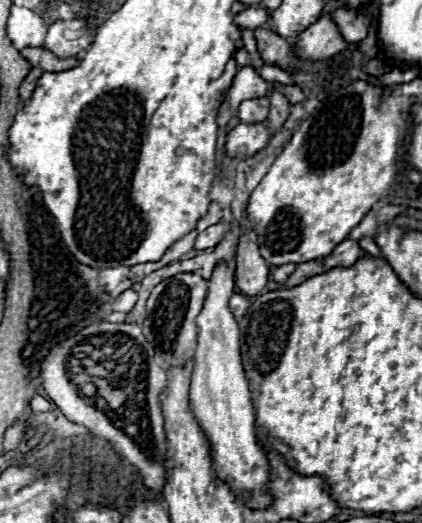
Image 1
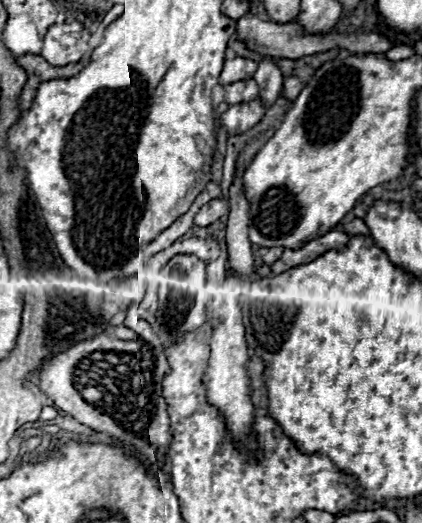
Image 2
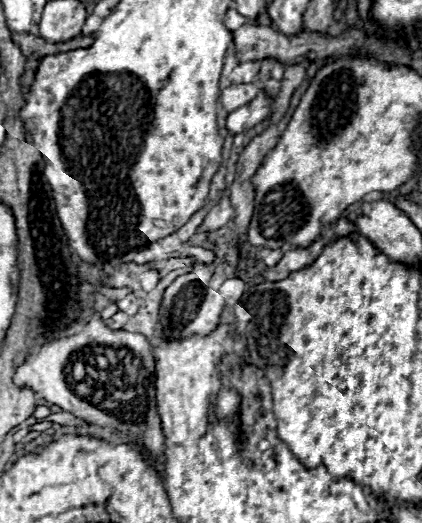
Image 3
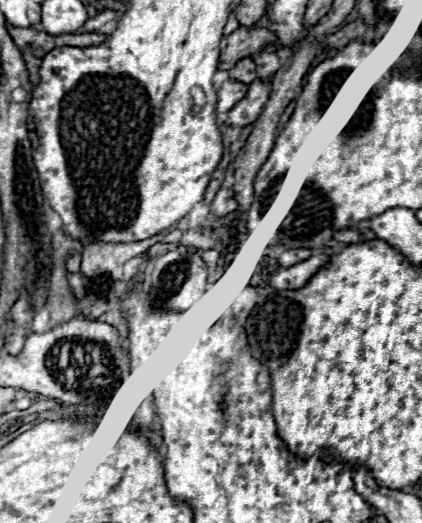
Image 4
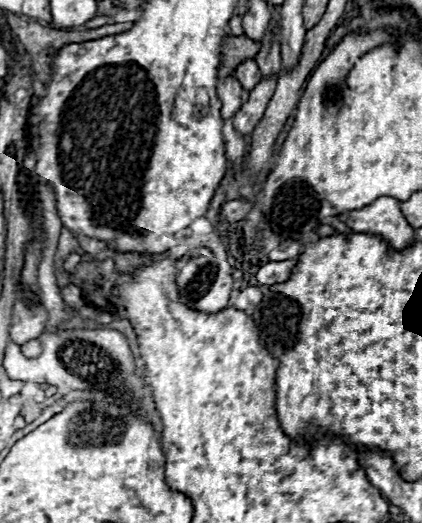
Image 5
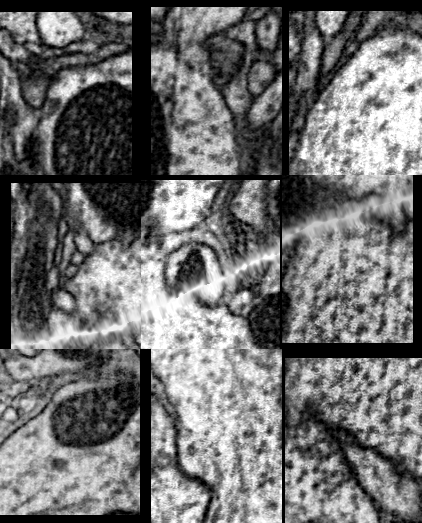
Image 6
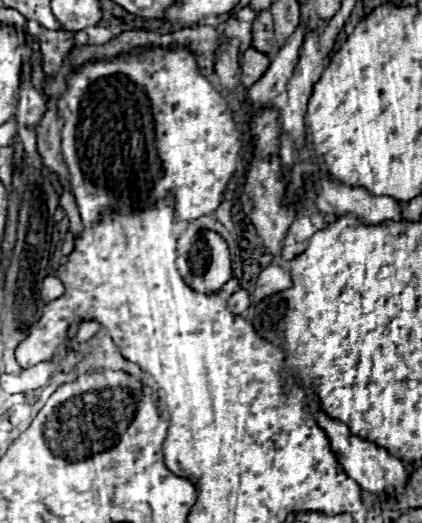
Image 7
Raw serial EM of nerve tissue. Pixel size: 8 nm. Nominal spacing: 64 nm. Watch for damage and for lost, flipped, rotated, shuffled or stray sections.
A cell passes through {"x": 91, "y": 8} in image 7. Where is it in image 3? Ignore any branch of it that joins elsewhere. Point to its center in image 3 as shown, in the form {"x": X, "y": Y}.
{"x": 63, "y": 20}

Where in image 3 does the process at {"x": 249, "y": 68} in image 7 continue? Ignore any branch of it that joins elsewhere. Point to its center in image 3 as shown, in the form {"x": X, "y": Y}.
{"x": 246, "y": 74}

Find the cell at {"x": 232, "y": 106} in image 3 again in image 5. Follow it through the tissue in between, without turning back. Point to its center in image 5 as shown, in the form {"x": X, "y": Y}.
{"x": 233, "y": 95}

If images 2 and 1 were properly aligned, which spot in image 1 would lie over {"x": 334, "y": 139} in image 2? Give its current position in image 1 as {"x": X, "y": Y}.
{"x": 340, "y": 155}

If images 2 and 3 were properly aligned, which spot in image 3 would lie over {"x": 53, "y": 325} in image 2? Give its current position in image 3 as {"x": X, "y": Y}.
{"x": 47, "y": 319}

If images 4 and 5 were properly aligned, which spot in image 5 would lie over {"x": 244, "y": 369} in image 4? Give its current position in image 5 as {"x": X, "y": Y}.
{"x": 246, "y": 362}

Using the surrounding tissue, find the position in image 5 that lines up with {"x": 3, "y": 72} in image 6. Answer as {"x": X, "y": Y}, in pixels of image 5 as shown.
{"x": 16, "y": 50}

